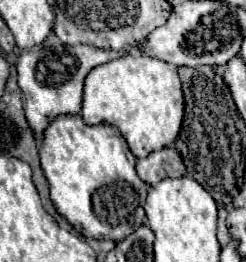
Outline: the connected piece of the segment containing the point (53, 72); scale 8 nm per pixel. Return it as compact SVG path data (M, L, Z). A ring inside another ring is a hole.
M56 45L56 47L34 47L30 51L20 51L16 61L18 71L18 87L26 99L26 119L36 135L42 135L44 127L62 113L80 113L82 107L82 91L86 75L112 59L128 55L130 49L100 49L90 45Z

